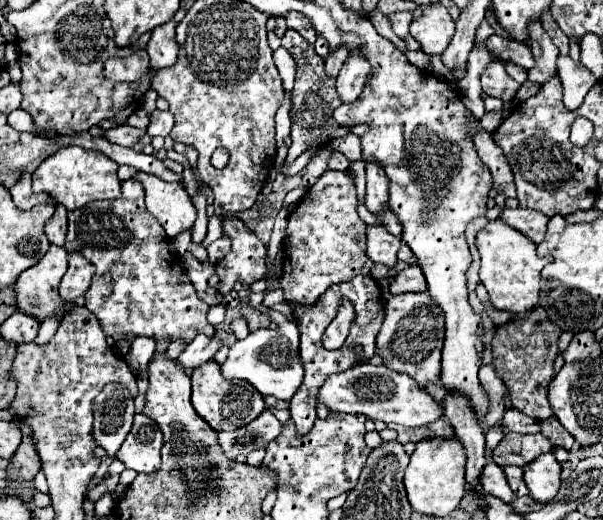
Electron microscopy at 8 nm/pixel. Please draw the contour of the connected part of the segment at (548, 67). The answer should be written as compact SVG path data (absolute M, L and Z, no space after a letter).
M539 20L529 22L529 36L531 36L531 52L535 56L535 66L529 70L529 80L543 84L557 72L559 50L551 42Z

